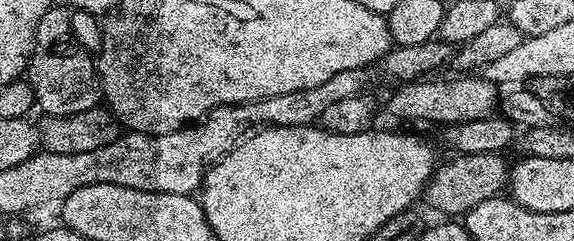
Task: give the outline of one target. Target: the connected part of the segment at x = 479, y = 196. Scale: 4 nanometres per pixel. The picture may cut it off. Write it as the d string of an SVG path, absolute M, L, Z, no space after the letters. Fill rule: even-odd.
M457 154L446 164L438 163L433 170L433 177L425 185L424 203L429 203L445 218L461 218L470 212L479 202L487 202L491 198L502 195L509 183L510 165L505 164L505 156L501 154Z

